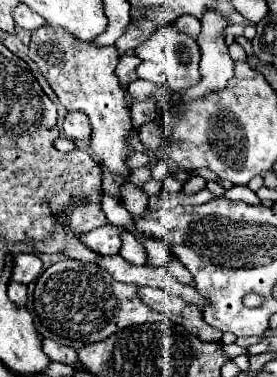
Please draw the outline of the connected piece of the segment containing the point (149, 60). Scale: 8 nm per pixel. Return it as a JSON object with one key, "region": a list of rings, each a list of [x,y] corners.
{"region":[[[173,23],[163,25],[155,35],[151,35],[145,43],[141,43],[135,49],[135,55],[141,59],[141,65],[137,67],[139,79],[153,81],[155,85],[167,87],[167,89],[171,89],[175,93],[185,91],[185,89],[189,89],[189,87],[193,87],[193,85],[197,85],[201,81],[199,45],[189,35],[177,31]]]}

